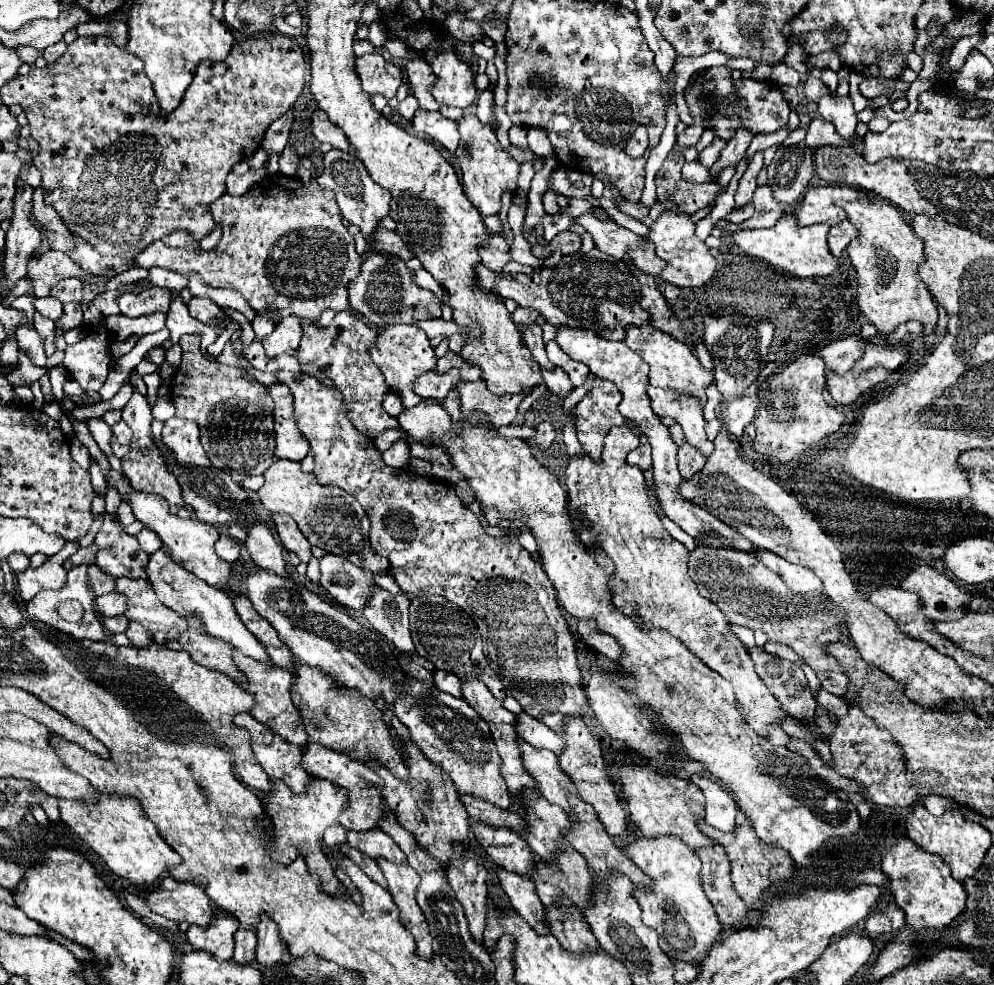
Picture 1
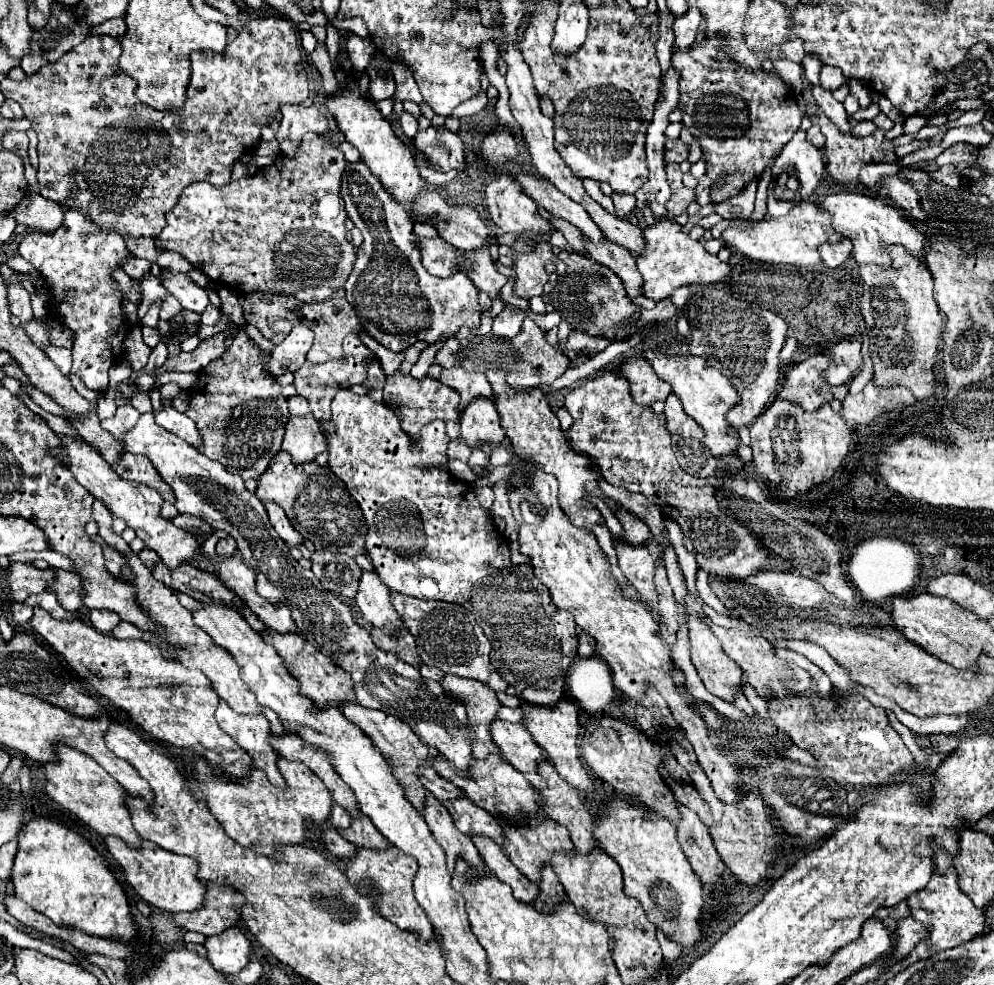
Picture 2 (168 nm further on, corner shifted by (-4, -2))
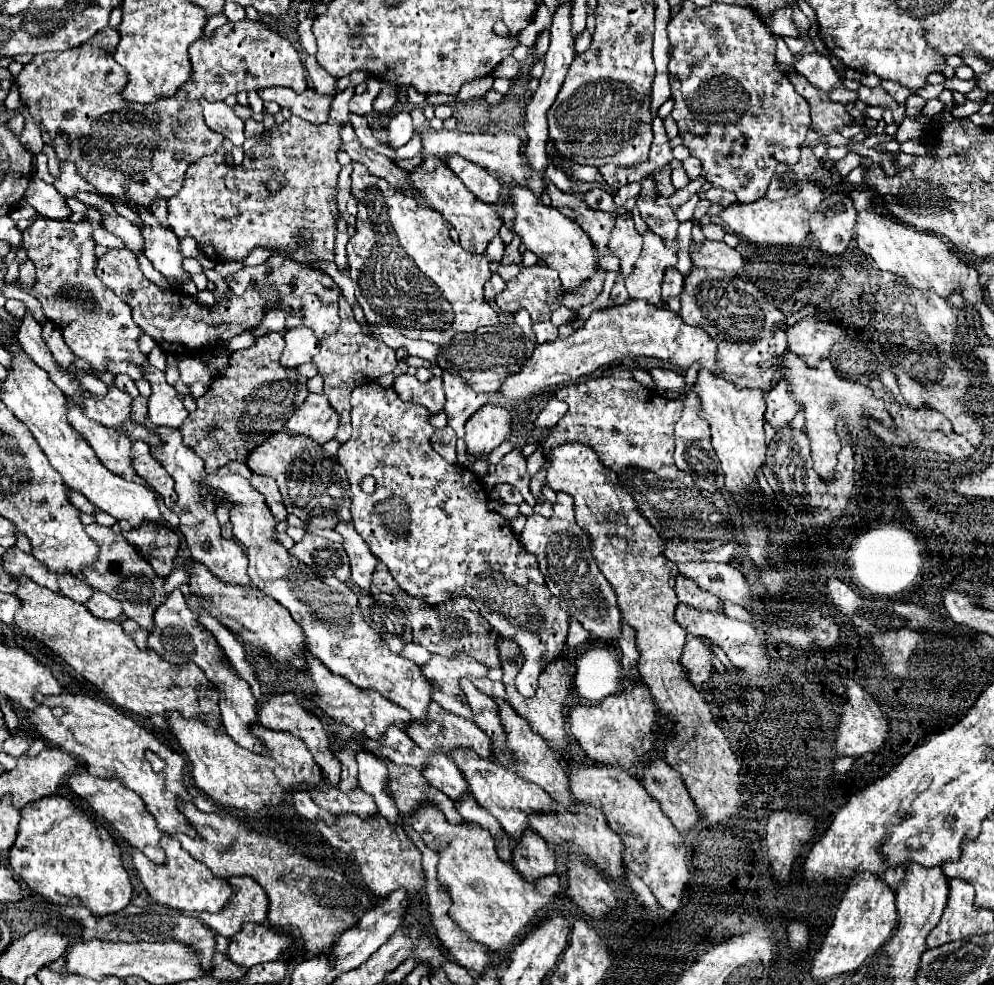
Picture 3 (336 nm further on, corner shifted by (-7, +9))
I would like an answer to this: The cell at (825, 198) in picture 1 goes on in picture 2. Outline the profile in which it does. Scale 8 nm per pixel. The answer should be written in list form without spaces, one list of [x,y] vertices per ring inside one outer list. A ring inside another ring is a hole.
[[[840,191],[839,194],[831,194],[821,204],[831,216],[833,216],[833,234],[829,242],[837,242],[839,238],[849,238],[853,243],[854,259],[859,264],[879,264],[883,268],[891,266],[891,256],[887,252],[887,246],[901,244],[909,254],[923,260],[927,236],[919,232],[913,224],[913,220],[907,220],[901,216],[901,212],[889,204],[885,204],[879,198],[869,198],[855,192]]]

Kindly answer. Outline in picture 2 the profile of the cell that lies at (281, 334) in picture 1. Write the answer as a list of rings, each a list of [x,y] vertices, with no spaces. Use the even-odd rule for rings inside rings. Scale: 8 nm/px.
[[[299,324],[291,330],[291,334],[273,348],[269,370],[273,376],[281,376],[287,372],[297,372],[299,366],[305,364],[307,352],[313,344],[313,334],[307,326]]]

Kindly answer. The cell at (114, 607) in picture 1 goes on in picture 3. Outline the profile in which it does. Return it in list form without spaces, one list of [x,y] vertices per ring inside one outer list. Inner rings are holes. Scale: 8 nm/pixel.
[[[94,591],[94,595],[90,597],[90,603],[86,603],[86,607],[92,611],[94,617],[100,619],[118,619],[122,615],[122,605],[116,599],[110,599],[110,595],[102,595],[100,591]]]

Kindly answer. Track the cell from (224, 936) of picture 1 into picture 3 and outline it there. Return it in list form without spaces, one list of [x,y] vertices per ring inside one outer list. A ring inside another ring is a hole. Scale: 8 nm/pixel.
[[[246,923],[242,925],[242,931],[238,931],[238,935],[230,937],[226,955],[236,965],[244,965],[250,969],[258,963],[276,961],[278,955],[288,945],[290,945],[290,937],[286,933],[266,925]]]

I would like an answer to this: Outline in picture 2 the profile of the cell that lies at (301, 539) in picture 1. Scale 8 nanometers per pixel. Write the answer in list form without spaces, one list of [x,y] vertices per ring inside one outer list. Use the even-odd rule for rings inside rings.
[[[265,502],[265,508],[267,508],[267,514],[269,514],[269,522],[275,528],[275,532],[279,534],[279,538],[285,540],[289,546],[299,546],[303,538],[301,538],[299,532],[295,532],[291,522],[287,520],[283,508],[275,502]]]

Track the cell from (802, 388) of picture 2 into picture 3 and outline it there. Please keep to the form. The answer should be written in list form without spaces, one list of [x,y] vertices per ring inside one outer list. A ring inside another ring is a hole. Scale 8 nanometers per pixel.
[[[780,379],[766,395],[766,421],[774,427],[780,429],[786,423],[794,419],[798,413],[798,403],[794,403],[794,395],[790,395],[790,383],[786,379]]]

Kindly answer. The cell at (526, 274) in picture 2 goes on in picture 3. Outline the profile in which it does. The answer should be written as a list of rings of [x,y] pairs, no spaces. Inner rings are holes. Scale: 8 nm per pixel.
[[[533,265],[521,268],[516,281],[506,283],[506,289],[496,297],[496,303],[512,313],[524,307],[530,311],[532,321],[542,321],[550,319],[550,313],[562,303],[562,291],[554,269]]]

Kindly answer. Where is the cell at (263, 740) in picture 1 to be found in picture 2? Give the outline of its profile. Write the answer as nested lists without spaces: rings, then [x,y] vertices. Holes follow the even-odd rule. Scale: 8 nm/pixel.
[[[221,700],[215,720],[223,732],[227,732],[243,750],[247,750],[247,754],[253,758],[253,766],[263,770],[271,784],[283,786],[283,776],[277,768],[277,754],[269,744],[271,728],[265,716],[237,714],[227,706],[227,702]]]

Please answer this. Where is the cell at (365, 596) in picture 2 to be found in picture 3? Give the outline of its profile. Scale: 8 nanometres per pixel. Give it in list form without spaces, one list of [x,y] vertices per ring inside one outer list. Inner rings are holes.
[[[340,521],[336,525],[336,531],[344,537],[344,549],[350,557],[350,569],[352,569],[352,583],[360,587],[362,591],[370,593],[372,589],[372,575],[374,565],[378,565],[378,559],[372,555],[368,545],[360,539],[354,525]]]

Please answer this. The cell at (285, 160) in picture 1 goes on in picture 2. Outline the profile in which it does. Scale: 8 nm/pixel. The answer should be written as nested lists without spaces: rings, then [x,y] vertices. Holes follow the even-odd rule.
[[[283,104],[279,106],[283,120],[279,122],[279,130],[275,132],[275,138],[281,144],[281,152],[289,158],[295,157],[295,150],[307,132],[315,134],[327,134],[327,118],[321,114],[319,108],[303,108],[303,106],[293,106],[293,104]]]

